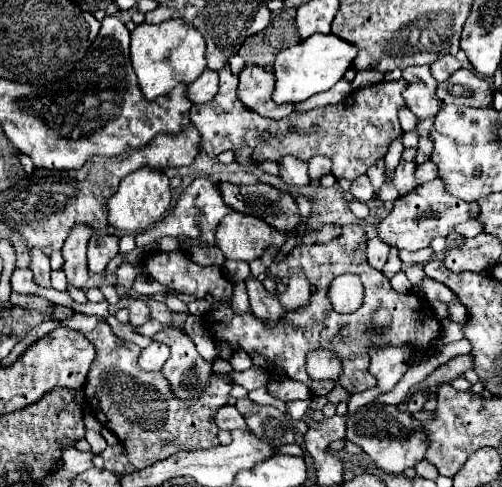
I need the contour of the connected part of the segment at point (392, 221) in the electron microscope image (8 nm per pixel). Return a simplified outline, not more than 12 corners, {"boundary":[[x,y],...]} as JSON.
{"boundary":[[441,178],[397,198],[383,242],[421,250],[477,218]]}

